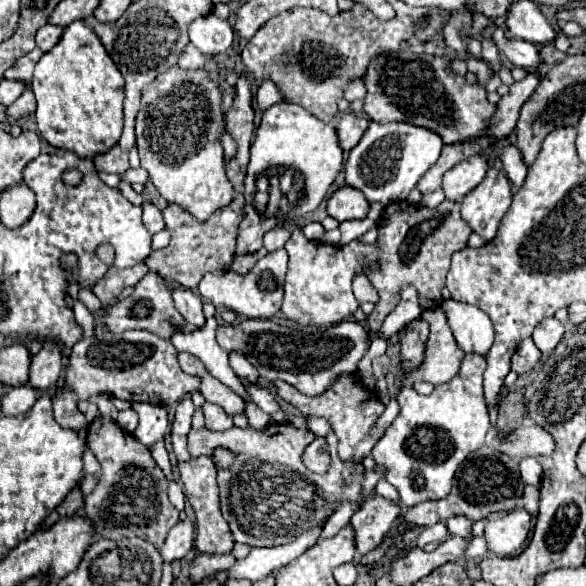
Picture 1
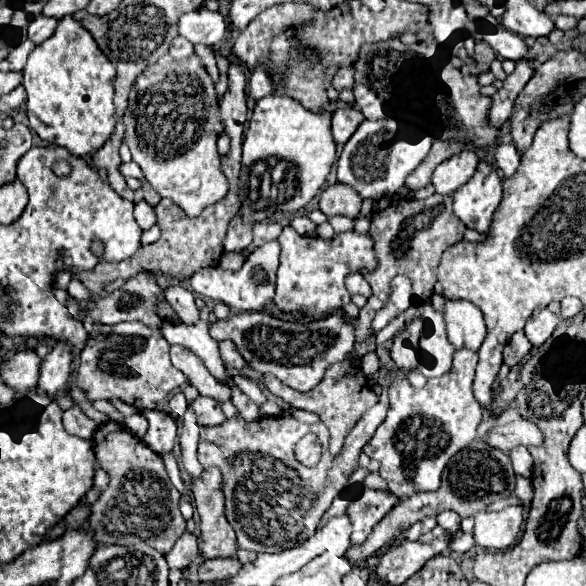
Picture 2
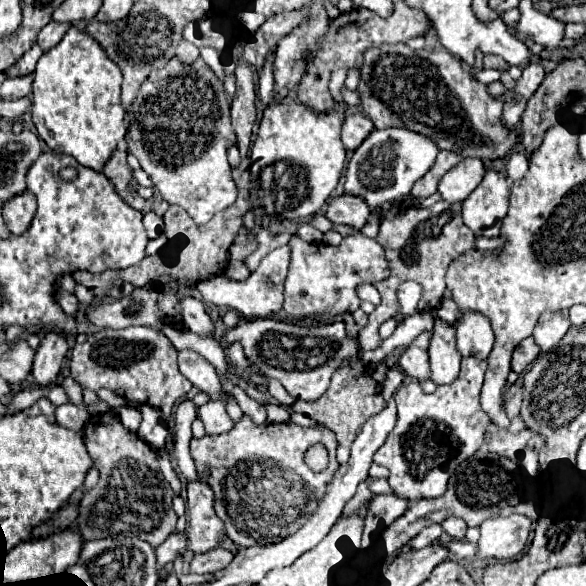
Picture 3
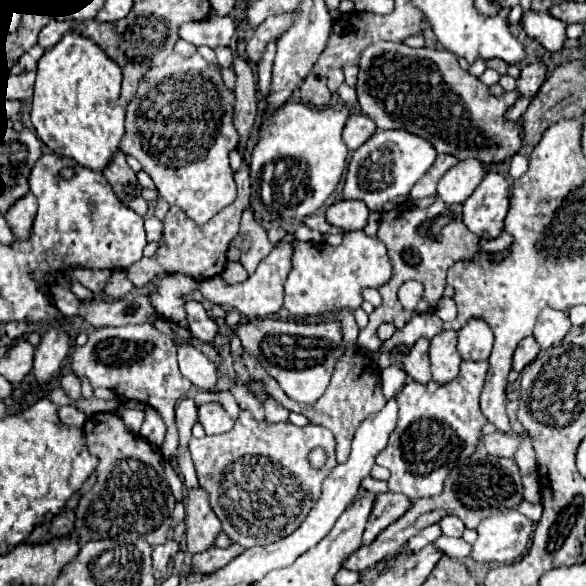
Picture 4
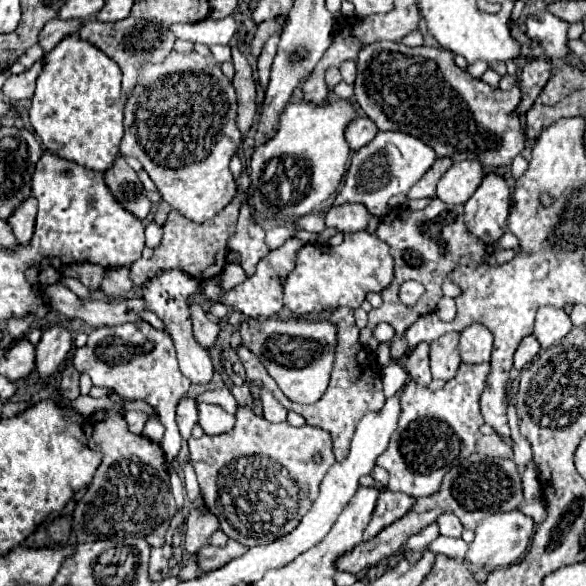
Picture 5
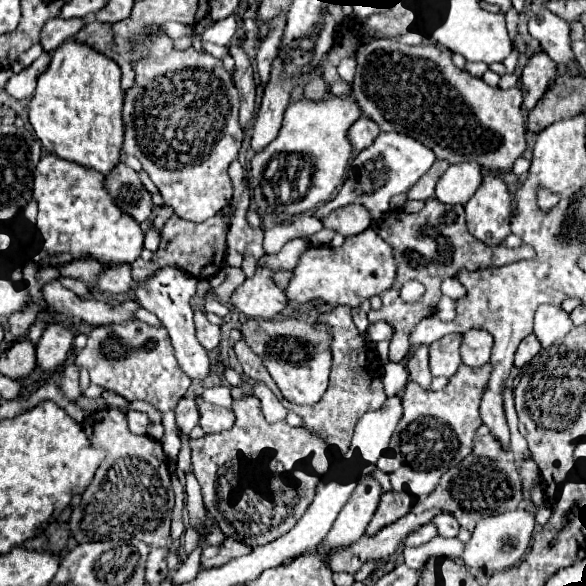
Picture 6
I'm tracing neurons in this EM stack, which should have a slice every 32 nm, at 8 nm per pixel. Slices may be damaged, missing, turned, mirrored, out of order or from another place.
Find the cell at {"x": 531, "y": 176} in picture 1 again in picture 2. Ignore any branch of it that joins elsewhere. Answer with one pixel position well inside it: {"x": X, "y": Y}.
{"x": 559, "y": 212}

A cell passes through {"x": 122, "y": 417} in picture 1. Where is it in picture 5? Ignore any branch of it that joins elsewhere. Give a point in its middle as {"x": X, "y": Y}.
{"x": 136, "y": 420}

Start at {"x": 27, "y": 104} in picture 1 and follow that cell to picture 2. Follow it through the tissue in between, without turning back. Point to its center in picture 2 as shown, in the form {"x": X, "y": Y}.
{"x": 11, "y": 102}

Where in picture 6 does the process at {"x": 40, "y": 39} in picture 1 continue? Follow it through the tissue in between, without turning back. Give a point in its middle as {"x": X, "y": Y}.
{"x": 56, "y": 31}

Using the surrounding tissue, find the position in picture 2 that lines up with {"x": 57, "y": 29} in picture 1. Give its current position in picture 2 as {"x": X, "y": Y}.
{"x": 49, "y": 22}

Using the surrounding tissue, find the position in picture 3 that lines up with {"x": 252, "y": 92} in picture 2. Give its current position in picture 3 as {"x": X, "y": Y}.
{"x": 260, "y": 99}

